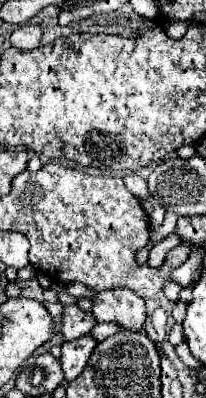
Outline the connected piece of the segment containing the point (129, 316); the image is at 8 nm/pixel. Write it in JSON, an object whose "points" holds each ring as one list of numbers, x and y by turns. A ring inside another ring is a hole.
{"points":[[116,288,108,292,98,292,92,302,92,314,96,322,116,322,124,330,132,332,144,330,146,306,138,294,126,288]]}

